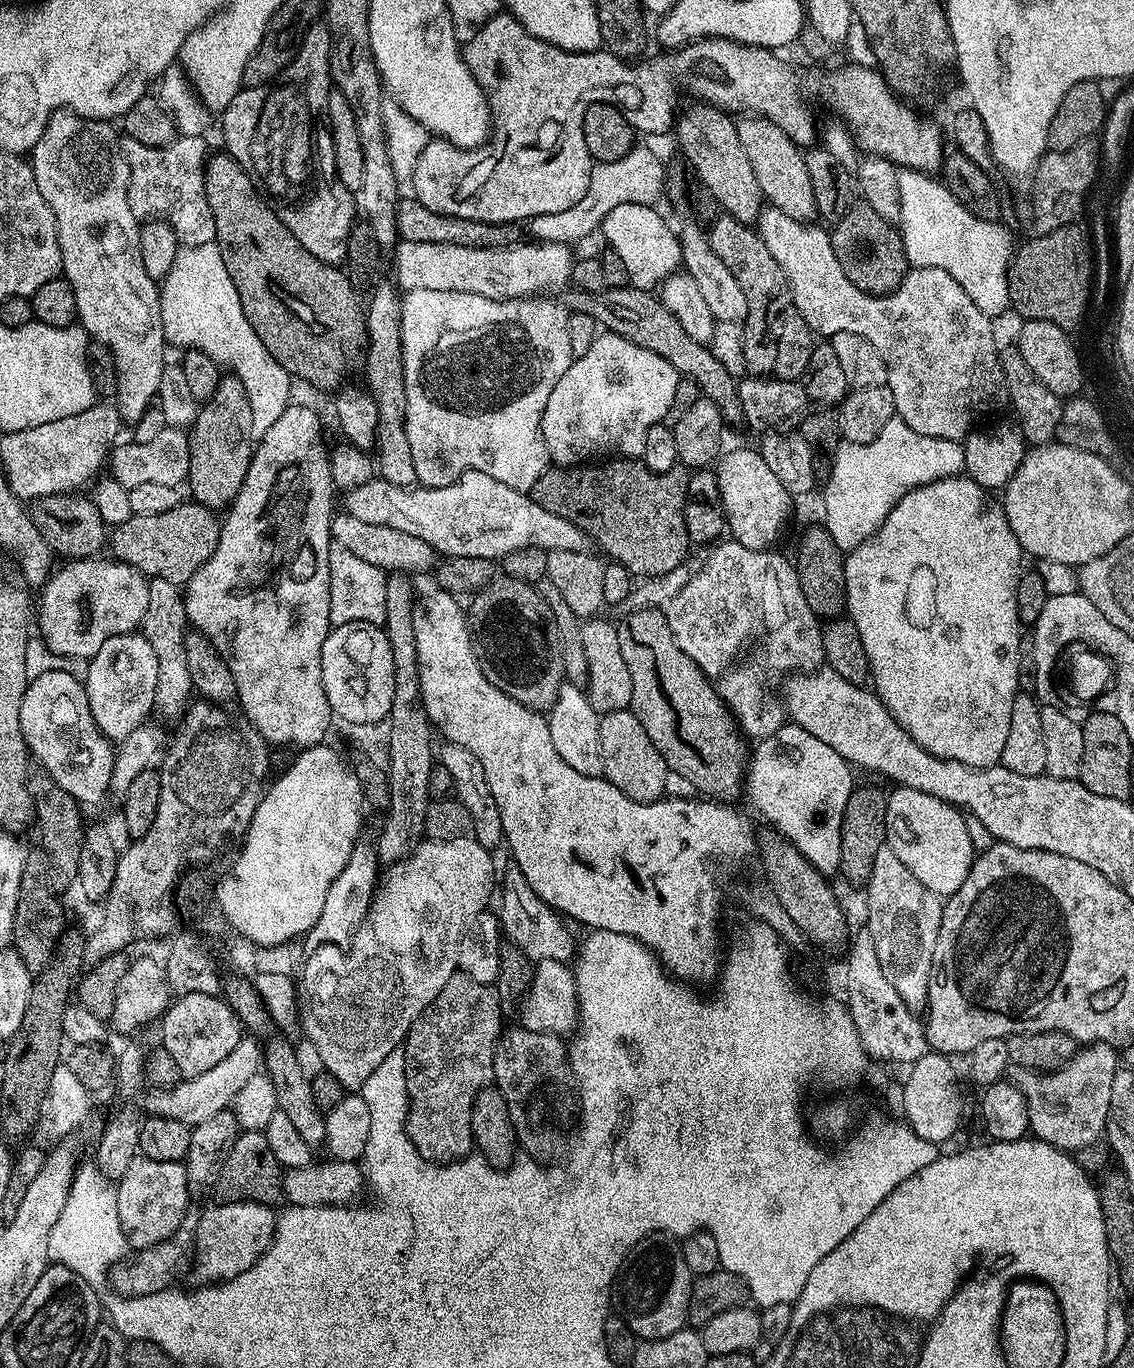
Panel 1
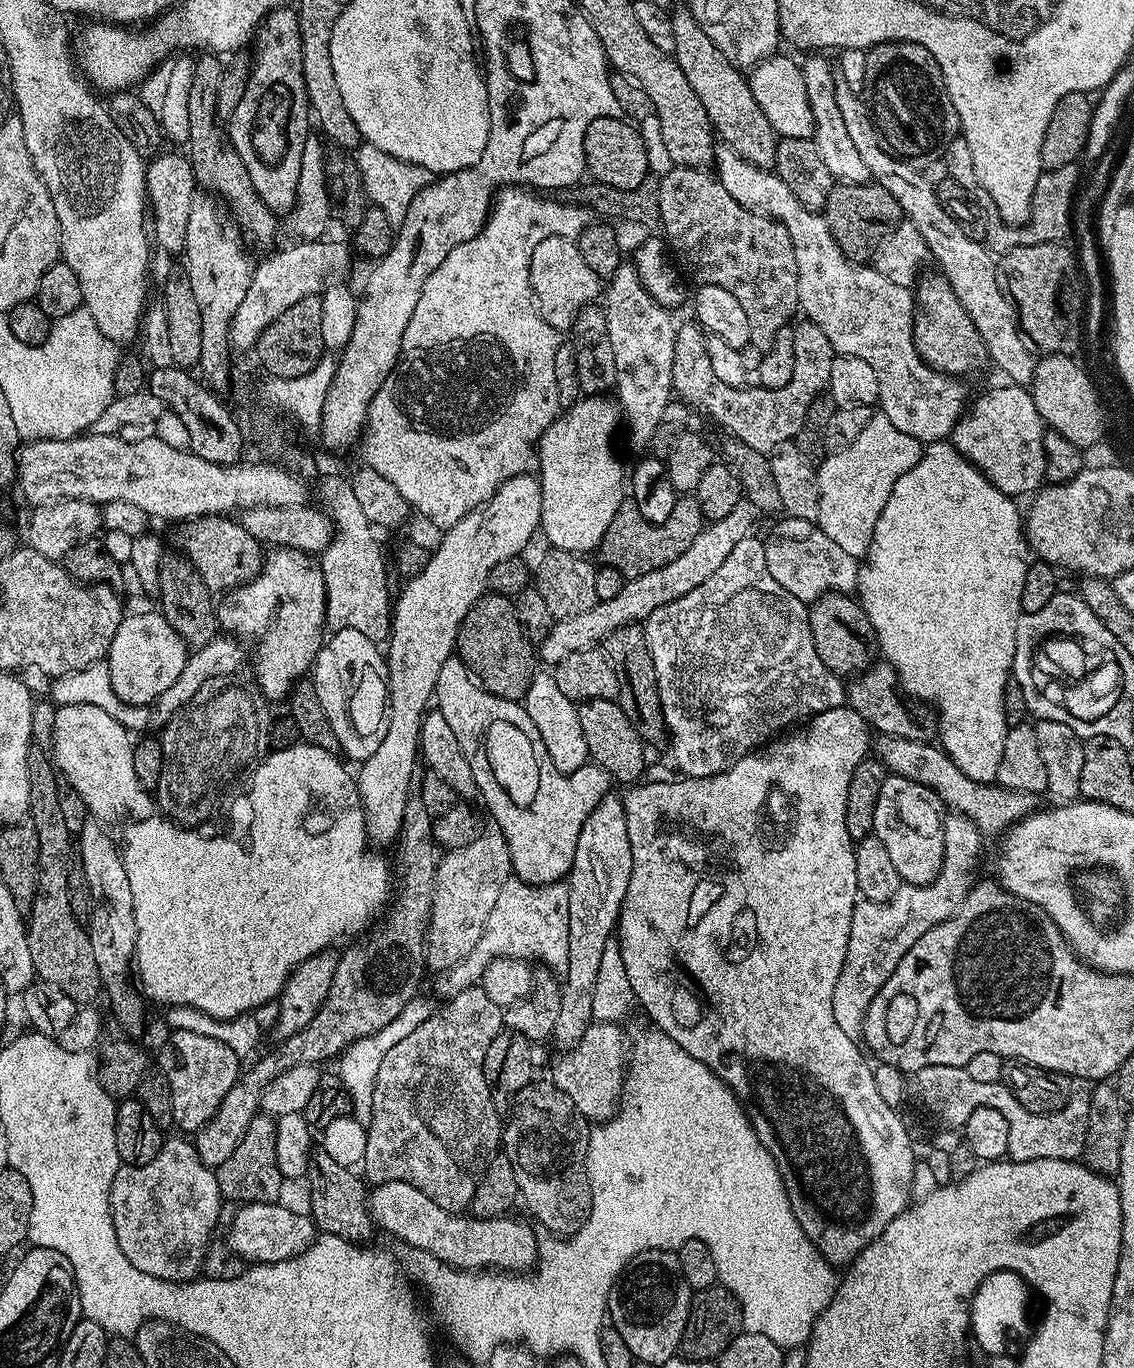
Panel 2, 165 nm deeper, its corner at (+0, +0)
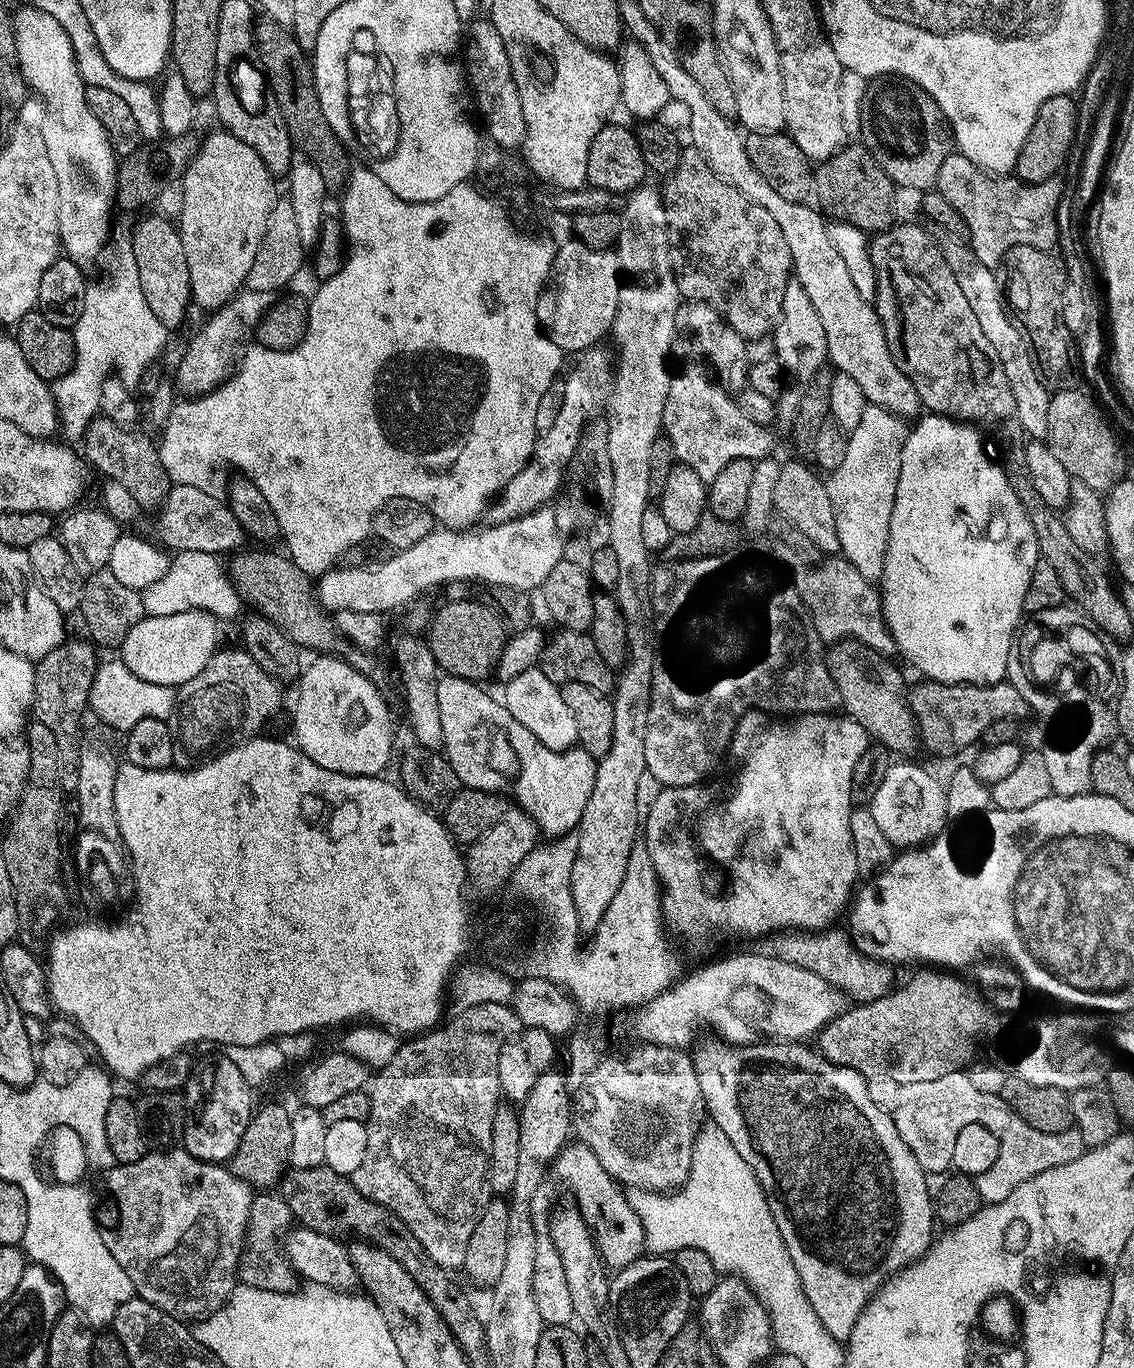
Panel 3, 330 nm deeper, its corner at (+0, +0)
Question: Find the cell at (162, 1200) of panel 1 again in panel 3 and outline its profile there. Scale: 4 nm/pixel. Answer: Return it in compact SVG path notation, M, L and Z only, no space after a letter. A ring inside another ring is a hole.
M183 1147L152 1150L133 1164L107 1169L108 1200L116 1217L109 1228L100 1228L114 1262L126 1270L133 1293L158 1306L177 1320L195 1322L218 1310L228 1301L238 1280L236 1268L244 1248L244 1231L252 1205L253 1189L241 1182L223 1163L211 1164L194 1158Z

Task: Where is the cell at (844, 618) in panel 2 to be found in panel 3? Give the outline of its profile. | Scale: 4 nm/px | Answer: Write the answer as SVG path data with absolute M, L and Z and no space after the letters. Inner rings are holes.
M850 639L835 641L826 652L828 673L834 686L838 686L840 708L851 720L858 722L858 726L862 726L875 743L897 754L917 747L918 733L907 699L902 698L906 683L888 658L885 653L876 652L860 640Z

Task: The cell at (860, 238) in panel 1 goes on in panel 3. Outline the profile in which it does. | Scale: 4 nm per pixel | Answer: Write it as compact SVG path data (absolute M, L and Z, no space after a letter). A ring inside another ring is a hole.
M860 142L849 143L829 160L821 160L815 165L812 177L814 200L817 200L815 203L825 217L833 216L833 221L858 226L858 230L865 234L879 234L892 227L897 219L898 192L892 180L882 170L880 160L856 143Z

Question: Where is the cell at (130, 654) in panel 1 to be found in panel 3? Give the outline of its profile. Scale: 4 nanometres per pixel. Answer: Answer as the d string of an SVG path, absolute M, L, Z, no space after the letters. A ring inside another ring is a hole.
M202 611L169 614L165 617L145 615L126 634L118 652L124 665L138 674L138 678L146 682L179 686L190 682L190 678L201 672L206 662L210 662L212 655L217 652L216 625L216 617Z

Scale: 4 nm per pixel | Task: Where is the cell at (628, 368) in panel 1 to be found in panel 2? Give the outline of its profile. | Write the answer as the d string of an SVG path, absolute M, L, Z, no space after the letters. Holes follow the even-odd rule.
M599 394L576 400L567 410L561 411L540 436L538 479L541 484L542 510L539 531L557 552L595 553L610 522L614 520L614 514L626 500L626 470L624 474L624 464L619 454L612 449L612 435L616 427L622 424L622 409L615 399L604 399L608 398Z

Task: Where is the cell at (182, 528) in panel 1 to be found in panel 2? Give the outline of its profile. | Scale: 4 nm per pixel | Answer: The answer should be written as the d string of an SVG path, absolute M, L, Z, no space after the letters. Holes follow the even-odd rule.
M224 514L198 516L179 525L182 555L193 564L202 581L213 593L220 594L243 584L257 571L262 560L261 543L241 526L239 519Z

